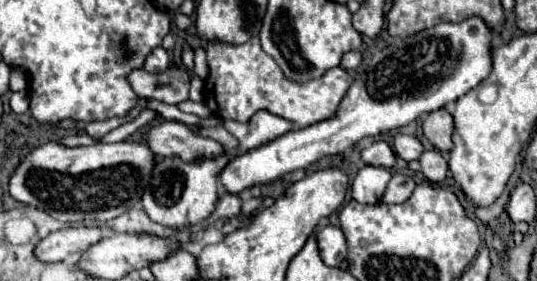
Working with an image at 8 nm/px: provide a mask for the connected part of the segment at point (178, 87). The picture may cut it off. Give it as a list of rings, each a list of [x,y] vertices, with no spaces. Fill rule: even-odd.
[[[168,67],[162,73],[148,73],[146,69],[134,69],[128,81],[138,97],[154,97],[164,103],[180,103],[188,99],[190,75],[182,67]]]

